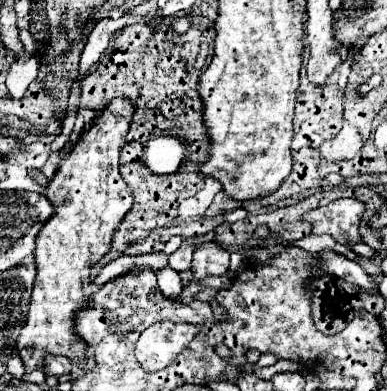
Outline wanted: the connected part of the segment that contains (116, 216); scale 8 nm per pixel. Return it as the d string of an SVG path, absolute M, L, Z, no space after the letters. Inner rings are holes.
M114 99L102 111L102 115L96 119L96 123L80 135L80 141L72 147L72 151L68 155L62 155L60 169L58 169L56 177L48 183L46 197L52 203L56 213L42 227L40 235L36 237L34 255L36 255L38 275L36 275L36 283L34 283L34 291L32 291L28 319L20 331L18 345L16 345L26 373L44 367L44 353L64 355L74 361L86 359L88 345L84 343L84 339L80 339L78 331L74 329L74 319L76 319L76 311L80 311L80 307L88 307L88 297L92 297L92 291L88 289L92 283L92 279L90 279L92 267L110 251L114 231L118 229L124 215L132 209L132 203L134 203L130 187L124 183L124 179L118 173L120 147L124 145L124 137L130 127L132 113L134 113L134 109L128 99Z

